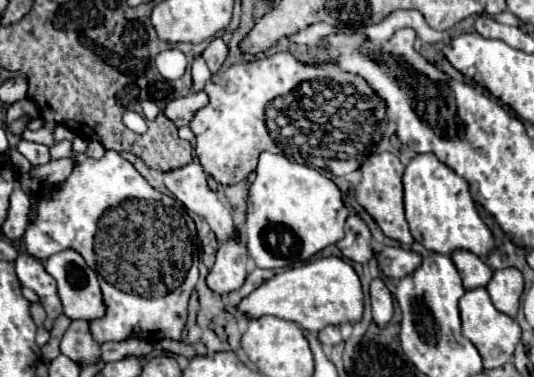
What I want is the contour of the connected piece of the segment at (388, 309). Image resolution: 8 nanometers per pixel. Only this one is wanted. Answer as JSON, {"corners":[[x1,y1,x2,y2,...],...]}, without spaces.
{"corners":[[374,278,370,284,370,302,372,302,372,318,380,328,386,328,388,322,392,320,394,304,392,304,392,294,386,288,382,278]]}

